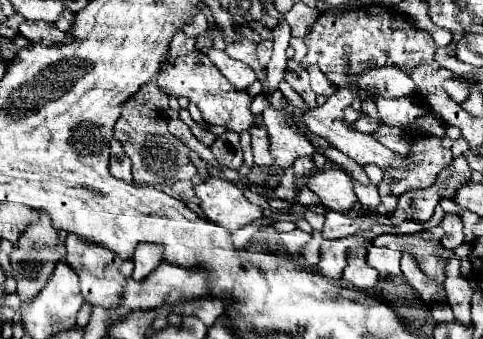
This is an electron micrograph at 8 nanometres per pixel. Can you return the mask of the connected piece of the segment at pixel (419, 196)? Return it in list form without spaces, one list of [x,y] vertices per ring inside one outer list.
[[[446,165],[438,177],[436,183],[426,187],[425,189],[416,189],[416,191],[406,191],[404,195],[400,195],[400,203],[396,207],[396,211],[390,215],[392,223],[398,225],[404,219],[430,219],[434,213],[434,207],[438,205],[440,199],[440,191],[446,187],[446,183],[452,179],[454,175],[454,167]]]

